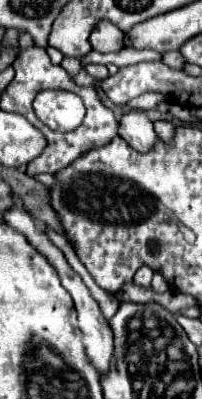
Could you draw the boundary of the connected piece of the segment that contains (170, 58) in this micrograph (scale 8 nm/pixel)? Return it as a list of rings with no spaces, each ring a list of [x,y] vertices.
[[[168,51],[168,53],[164,53],[162,61],[166,65],[170,65],[172,69],[182,69],[186,65],[186,59],[180,55],[180,51]]]

